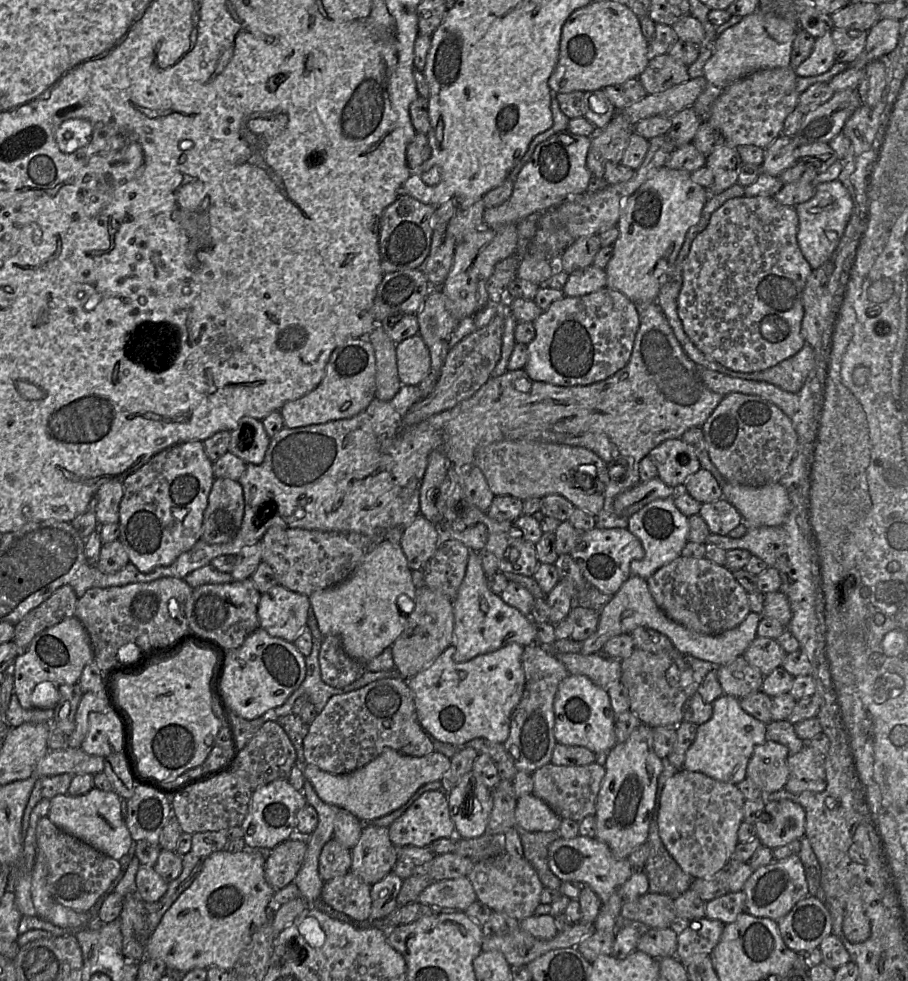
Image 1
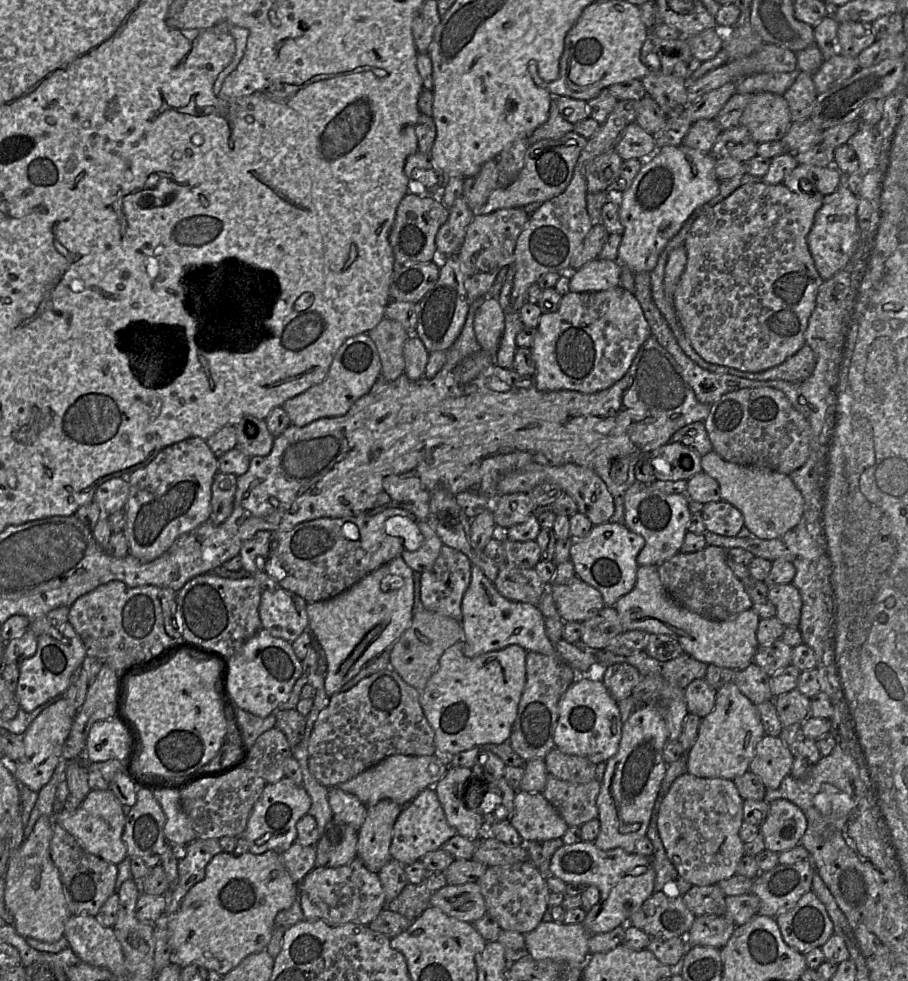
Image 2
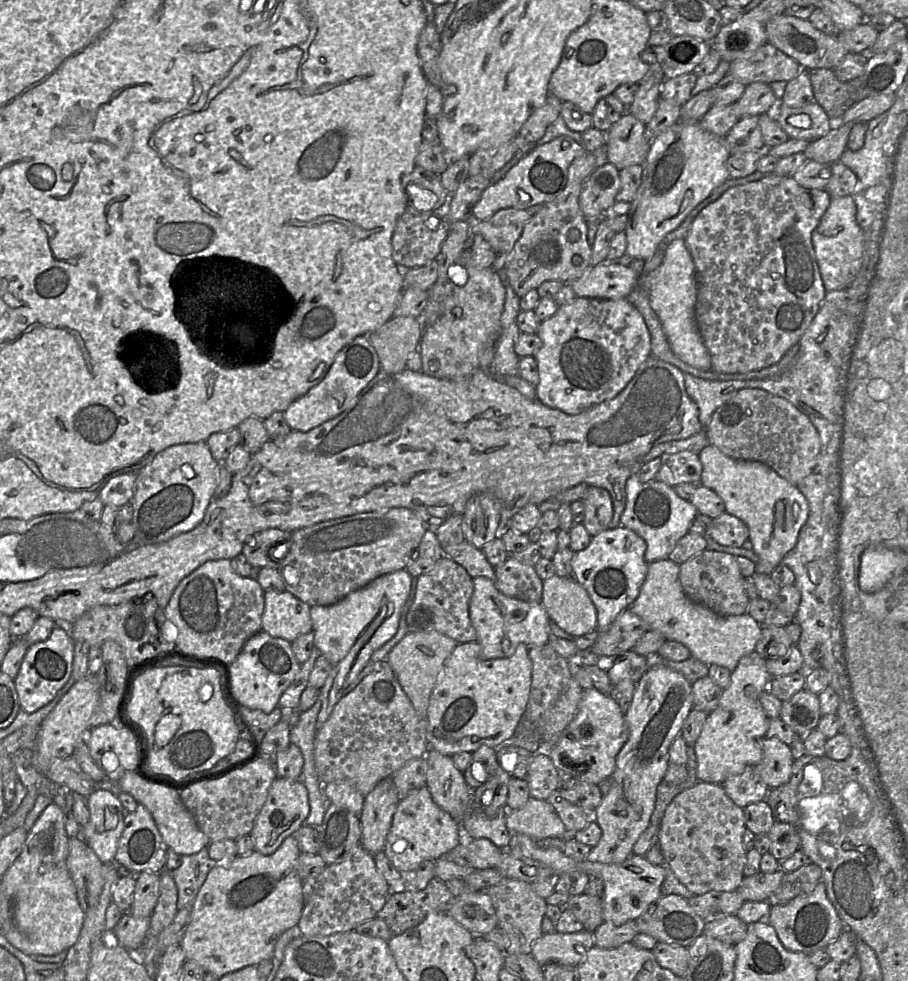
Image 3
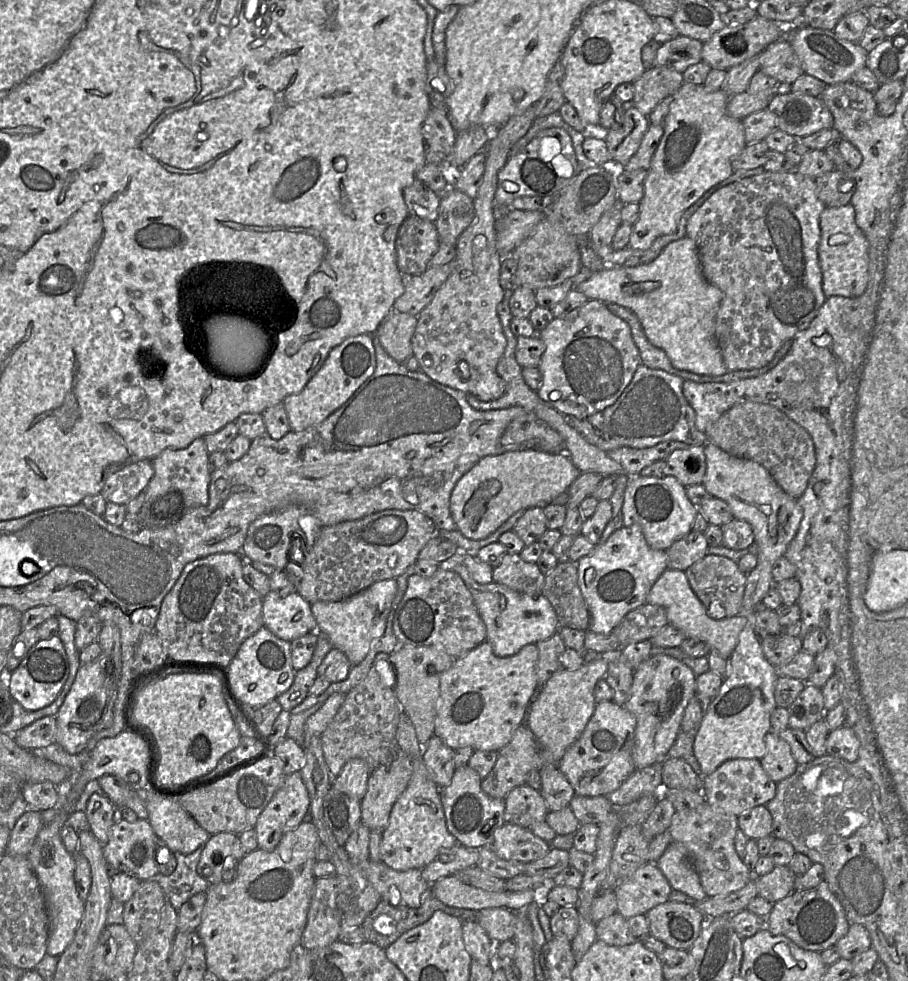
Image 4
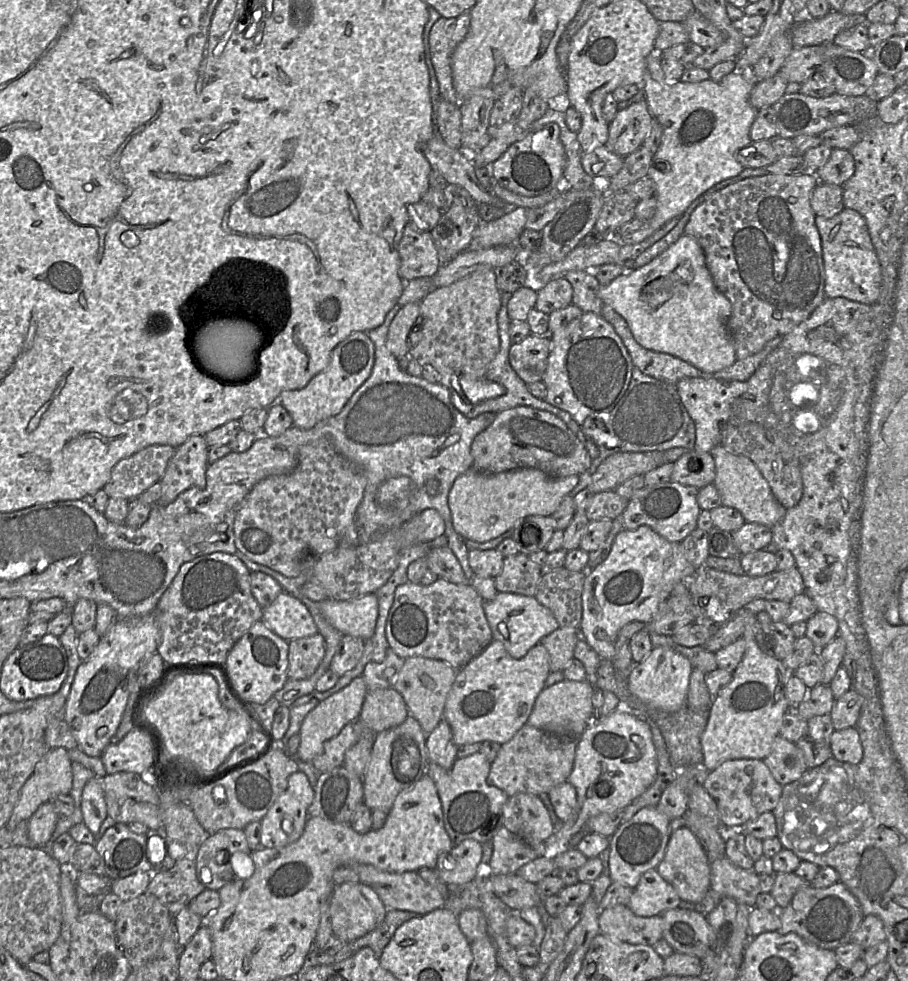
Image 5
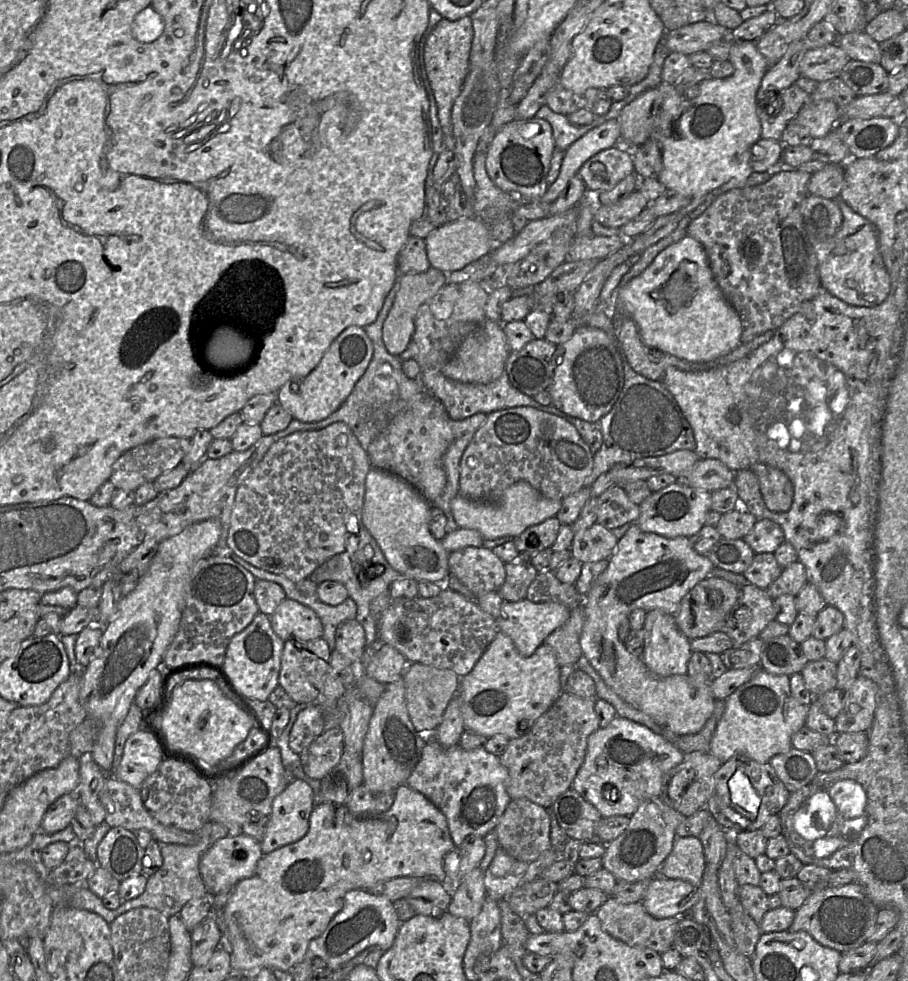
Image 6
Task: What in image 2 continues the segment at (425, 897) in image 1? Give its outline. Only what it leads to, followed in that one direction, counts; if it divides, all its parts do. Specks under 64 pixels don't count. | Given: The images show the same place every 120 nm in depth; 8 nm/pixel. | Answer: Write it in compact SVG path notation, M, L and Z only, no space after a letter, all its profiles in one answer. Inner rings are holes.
M477 882L447 884L431 896L430 903L447 915L468 923L474 923L487 912L485 900Z

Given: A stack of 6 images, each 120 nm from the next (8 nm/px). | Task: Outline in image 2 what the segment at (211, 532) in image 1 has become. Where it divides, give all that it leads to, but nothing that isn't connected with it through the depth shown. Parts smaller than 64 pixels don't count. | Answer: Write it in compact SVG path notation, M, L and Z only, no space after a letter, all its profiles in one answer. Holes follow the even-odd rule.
M218 472L211 488L211 514L214 524L224 522L233 511L235 493L237 489L237 476Z

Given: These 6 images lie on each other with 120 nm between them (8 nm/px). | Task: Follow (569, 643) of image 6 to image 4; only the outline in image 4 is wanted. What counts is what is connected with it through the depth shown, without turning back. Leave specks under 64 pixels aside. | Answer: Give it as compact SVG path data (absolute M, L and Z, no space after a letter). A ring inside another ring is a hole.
M556 632L550 638L536 643L538 647L537 677L539 685L544 685L554 674L565 669L561 655L567 648Z

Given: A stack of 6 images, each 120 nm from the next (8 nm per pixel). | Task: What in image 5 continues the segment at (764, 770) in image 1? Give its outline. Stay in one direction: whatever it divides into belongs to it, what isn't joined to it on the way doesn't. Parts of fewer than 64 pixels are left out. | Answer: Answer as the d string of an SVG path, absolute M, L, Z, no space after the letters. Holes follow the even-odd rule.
M780 735L774 740L771 753L762 761L782 786L798 780L807 770L801 750Z

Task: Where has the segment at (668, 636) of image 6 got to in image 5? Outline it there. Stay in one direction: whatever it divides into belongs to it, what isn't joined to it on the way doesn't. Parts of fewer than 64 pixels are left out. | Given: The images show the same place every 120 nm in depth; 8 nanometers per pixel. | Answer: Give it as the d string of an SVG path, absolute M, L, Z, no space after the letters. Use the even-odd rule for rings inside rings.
M664 646L653 647L640 663L635 663L628 676L630 691L645 704L669 713L687 707L687 694L693 667L682 654Z

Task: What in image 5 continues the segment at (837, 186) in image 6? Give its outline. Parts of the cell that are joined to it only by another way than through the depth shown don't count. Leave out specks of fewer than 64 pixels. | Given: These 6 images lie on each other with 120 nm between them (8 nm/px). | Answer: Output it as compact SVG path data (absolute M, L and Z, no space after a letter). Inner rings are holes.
M833 148L831 155L815 175L820 183L843 186L855 171L855 160L850 150Z

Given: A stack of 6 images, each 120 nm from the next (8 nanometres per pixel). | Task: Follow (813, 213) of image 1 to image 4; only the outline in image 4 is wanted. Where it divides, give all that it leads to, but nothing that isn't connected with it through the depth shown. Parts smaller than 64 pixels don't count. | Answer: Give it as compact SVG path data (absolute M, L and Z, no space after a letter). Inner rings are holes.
M849 202L841 207L826 207L820 215L821 239L818 257L823 277L823 292L831 296L858 297L869 280L869 242L855 221L855 210Z

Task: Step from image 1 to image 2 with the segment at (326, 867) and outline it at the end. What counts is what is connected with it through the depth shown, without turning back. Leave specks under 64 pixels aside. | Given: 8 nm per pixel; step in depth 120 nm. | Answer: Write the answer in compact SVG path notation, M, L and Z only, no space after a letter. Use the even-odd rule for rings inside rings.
M333 818L315 845L316 866L339 867L357 857L358 830Z

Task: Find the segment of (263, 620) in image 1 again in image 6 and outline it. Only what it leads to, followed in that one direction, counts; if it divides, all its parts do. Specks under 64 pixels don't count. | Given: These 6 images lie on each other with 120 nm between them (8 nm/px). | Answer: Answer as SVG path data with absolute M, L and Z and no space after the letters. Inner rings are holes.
M285 598L270 616L275 634L283 641L311 641L322 638L323 625L318 615L308 606Z

